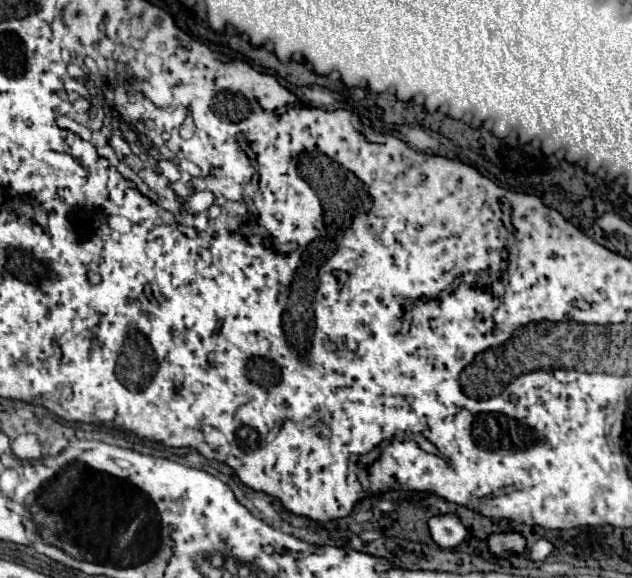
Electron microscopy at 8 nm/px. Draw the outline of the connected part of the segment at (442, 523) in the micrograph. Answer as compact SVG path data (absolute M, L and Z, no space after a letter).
M442 514L442 516L432 516L428 520L428 528L432 534L432 540L440 546L440 548L454 548L458 546L464 536L466 536L466 528L460 520L460 516L456 514Z

